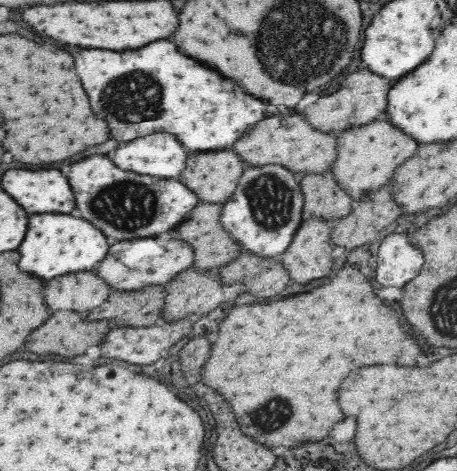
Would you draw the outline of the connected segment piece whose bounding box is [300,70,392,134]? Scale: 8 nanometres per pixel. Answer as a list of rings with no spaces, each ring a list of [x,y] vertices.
[[[362,70],[362,72],[352,72],[344,78],[342,88],[336,90],[330,96],[322,96],[316,102],[312,102],[310,106],[306,106],[300,116],[316,130],[316,132],[324,132],[324,134],[340,134],[344,130],[362,126],[362,124],[370,124],[378,112],[384,112],[386,108],[386,94],[390,88],[390,80],[382,78],[382,76],[372,76],[370,72]]]

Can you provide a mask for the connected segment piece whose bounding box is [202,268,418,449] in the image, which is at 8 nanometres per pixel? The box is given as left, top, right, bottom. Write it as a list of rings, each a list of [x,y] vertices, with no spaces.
[[[356,268],[340,270],[326,286],[288,300],[254,306],[231,306],[228,318],[220,324],[218,340],[210,350],[210,358],[202,366],[202,380],[208,388],[226,398],[238,420],[240,432],[270,449],[274,446],[290,449],[324,440],[328,432],[344,418],[334,392],[354,368],[374,364],[396,364],[408,368],[414,364],[418,354],[416,342],[400,332],[400,322],[394,310],[384,306]]]

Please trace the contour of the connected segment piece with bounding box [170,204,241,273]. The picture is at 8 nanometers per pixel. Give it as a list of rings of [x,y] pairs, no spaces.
[[[200,204],[200,206],[196,206],[190,212],[188,220],[184,220],[180,226],[176,226],[170,232],[172,238],[176,238],[180,242],[186,242],[188,246],[192,246],[194,256],[190,267],[196,272],[209,273],[217,271],[241,253],[241,247],[238,246],[233,238],[228,236],[225,230],[222,230],[220,222],[218,222],[218,216],[220,216],[220,206],[218,204]]]

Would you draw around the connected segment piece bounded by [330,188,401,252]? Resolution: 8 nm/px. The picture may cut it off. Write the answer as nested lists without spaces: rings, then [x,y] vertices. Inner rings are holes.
[[[380,188],[353,201],[351,213],[331,224],[330,240],[349,252],[374,242],[380,230],[392,224],[400,214],[400,208],[396,208],[390,198],[390,190]]]

